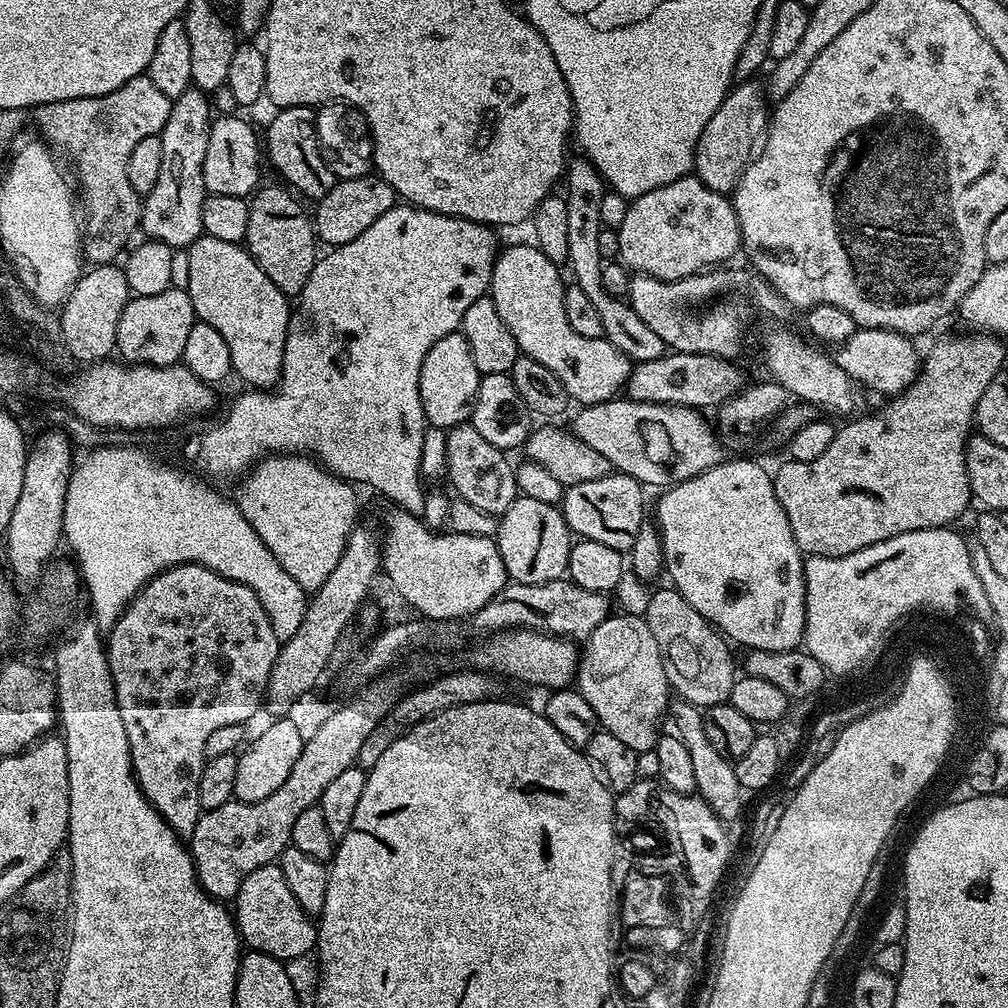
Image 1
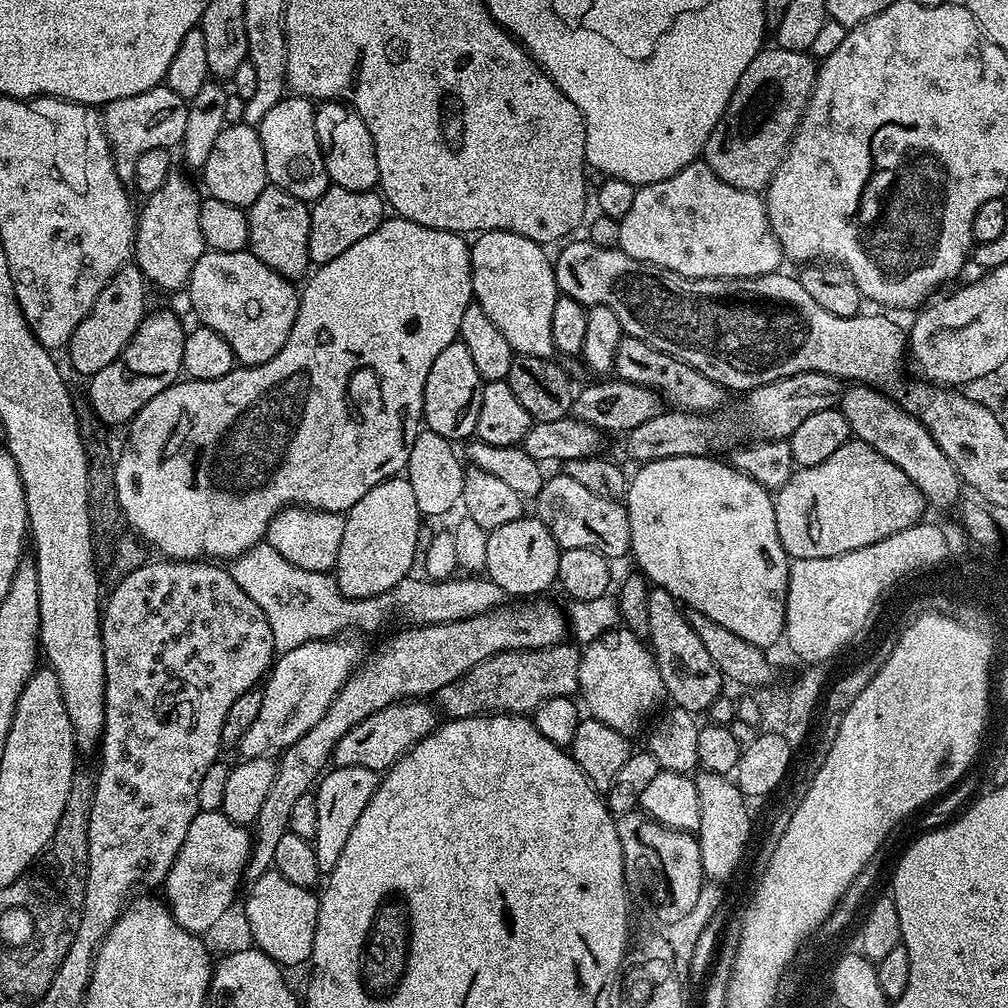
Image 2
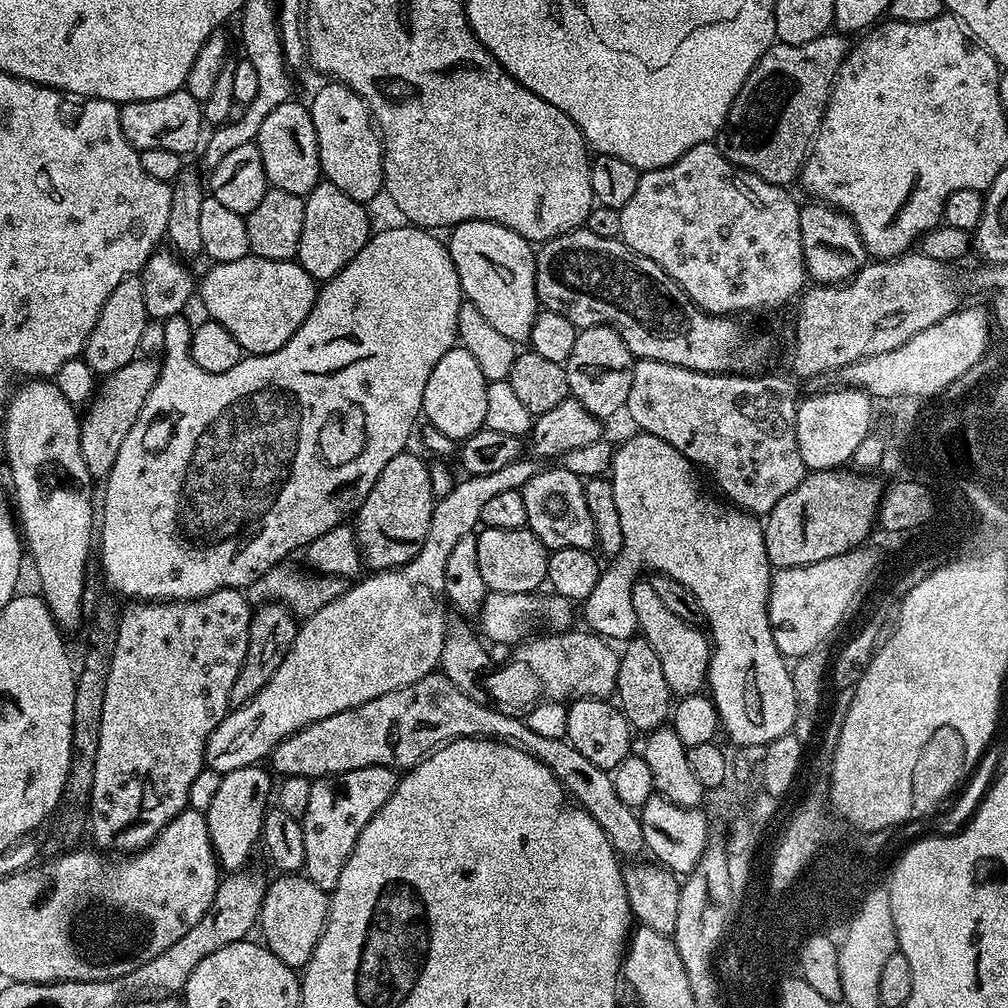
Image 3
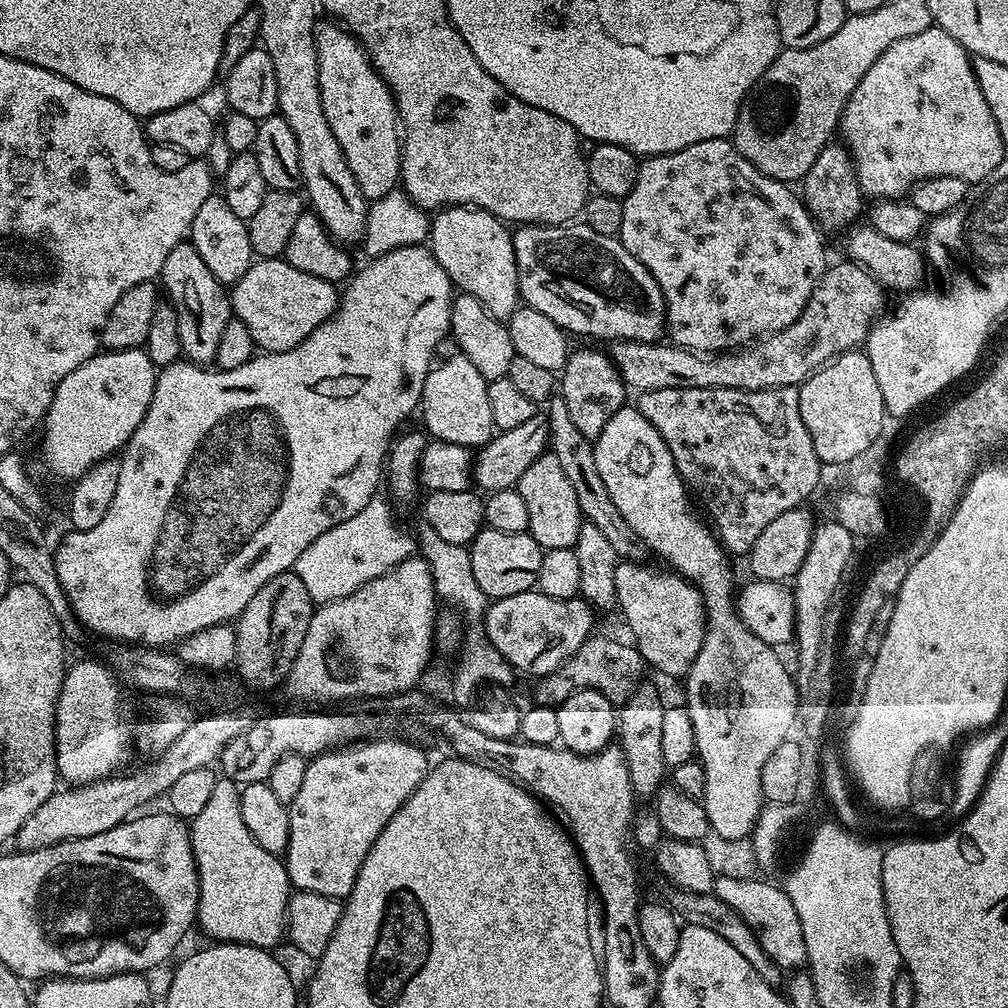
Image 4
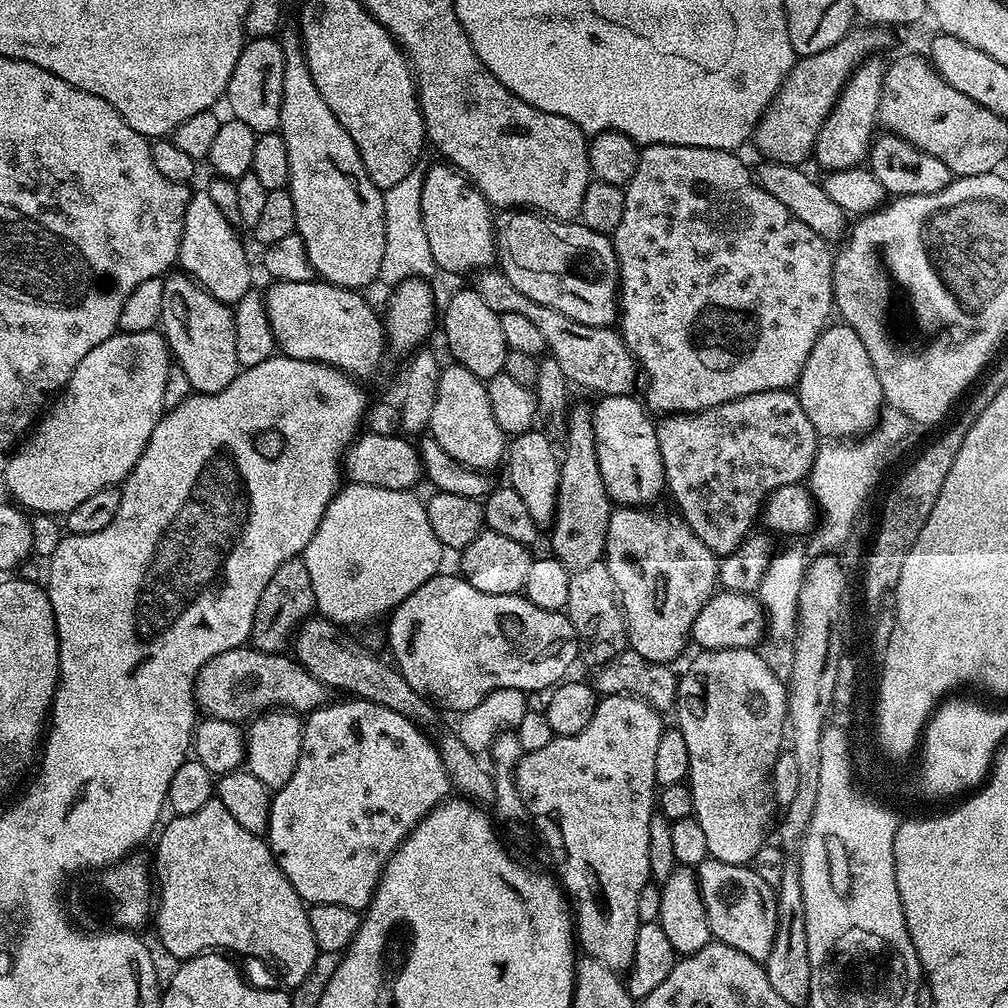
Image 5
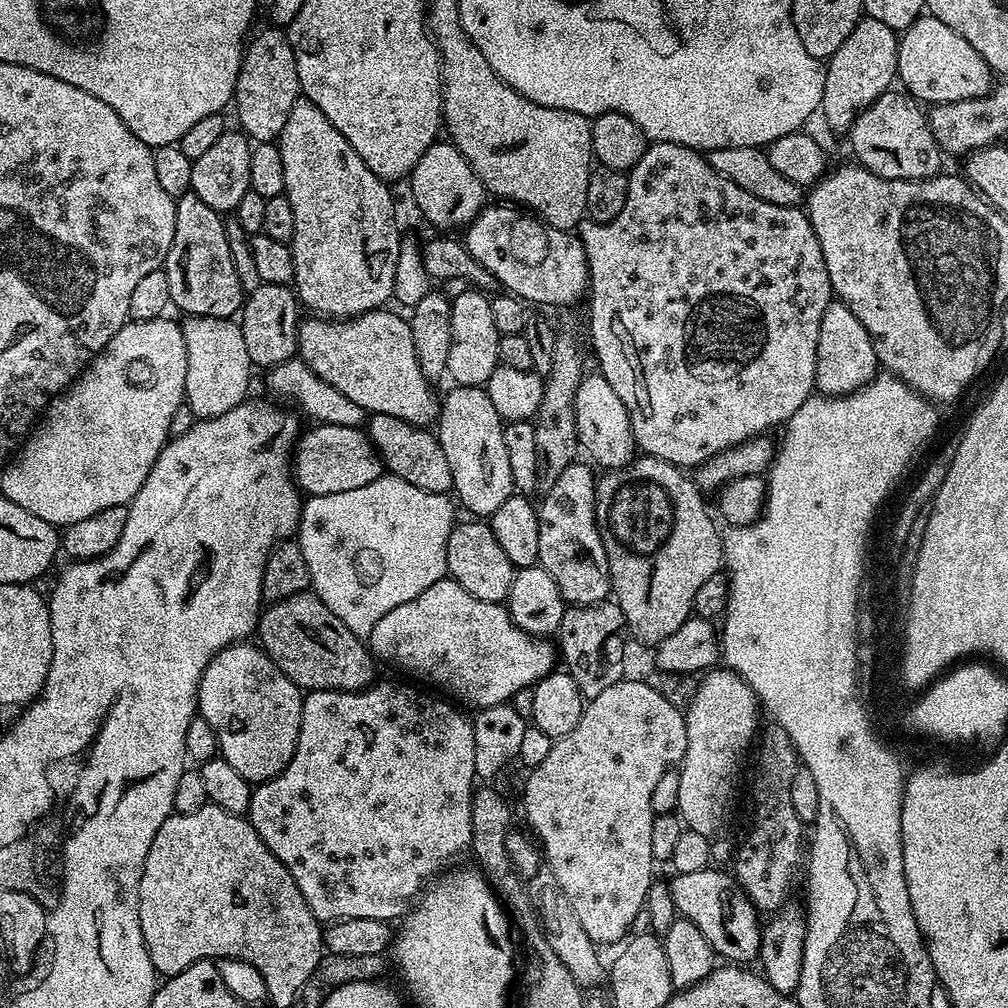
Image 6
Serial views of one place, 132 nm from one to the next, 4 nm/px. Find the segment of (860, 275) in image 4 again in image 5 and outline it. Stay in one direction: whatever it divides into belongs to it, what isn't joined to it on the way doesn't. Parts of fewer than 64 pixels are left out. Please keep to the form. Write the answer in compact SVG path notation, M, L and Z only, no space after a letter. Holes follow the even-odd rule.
M489 266L475 273L474 290L490 306L490 310L502 314L523 314L534 322L534 327L542 334L547 355L552 356L558 366L562 366L562 374L573 385L589 388L600 396L626 396L633 391L636 384L638 365L632 351L624 345L624 340L615 327L599 328L598 326L582 326L582 322L574 322L566 318L566 314L558 314L550 306L542 306L534 302L534 298L526 298L522 290L514 287L514 282L506 278L499 267Z

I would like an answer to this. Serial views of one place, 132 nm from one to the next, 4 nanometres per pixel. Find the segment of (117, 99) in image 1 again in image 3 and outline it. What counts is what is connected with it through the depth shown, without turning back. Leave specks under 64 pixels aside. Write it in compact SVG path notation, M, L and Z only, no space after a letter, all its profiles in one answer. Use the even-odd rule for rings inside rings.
M187 90L166 94L153 100L135 100L129 104L119 105L119 110L122 134L126 134L126 138L137 150L161 148L188 154L196 143L201 143L200 128L202 129L204 124L202 104Z

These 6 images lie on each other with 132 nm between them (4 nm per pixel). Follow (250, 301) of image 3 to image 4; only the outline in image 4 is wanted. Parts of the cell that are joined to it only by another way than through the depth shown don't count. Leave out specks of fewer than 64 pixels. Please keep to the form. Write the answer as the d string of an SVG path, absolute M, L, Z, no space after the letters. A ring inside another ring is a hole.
M260 258L238 278L238 282L231 285L230 299L235 319L241 320L250 330L250 338L261 353L285 352L298 346L311 332L318 330L322 322L326 322L340 307L340 292L337 285L329 280L314 278L314 274L306 274L306 270L298 270L290 266L283 258Z

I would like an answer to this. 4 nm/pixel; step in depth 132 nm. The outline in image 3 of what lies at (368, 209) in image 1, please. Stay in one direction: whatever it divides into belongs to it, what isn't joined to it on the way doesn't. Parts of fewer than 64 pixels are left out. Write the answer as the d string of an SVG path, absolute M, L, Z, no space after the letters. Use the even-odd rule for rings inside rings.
M321 182L304 197L304 217L302 218L302 238L298 242L296 260L318 282L334 278L348 263L358 250L370 238L368 228L368 212L363 203L350 194L342 194L338 186Z

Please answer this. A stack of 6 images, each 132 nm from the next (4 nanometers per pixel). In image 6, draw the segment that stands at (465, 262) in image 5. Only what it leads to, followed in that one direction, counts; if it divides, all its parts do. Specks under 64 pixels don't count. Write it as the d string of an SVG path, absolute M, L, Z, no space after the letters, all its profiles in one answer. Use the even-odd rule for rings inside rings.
M437 142L425 150L422 158L418 158L418 166L414 166L410 183L417 210L436 230L463 229L486 206L484 184L478 174L474 174L470 162L466 162L466 158L450 142Z

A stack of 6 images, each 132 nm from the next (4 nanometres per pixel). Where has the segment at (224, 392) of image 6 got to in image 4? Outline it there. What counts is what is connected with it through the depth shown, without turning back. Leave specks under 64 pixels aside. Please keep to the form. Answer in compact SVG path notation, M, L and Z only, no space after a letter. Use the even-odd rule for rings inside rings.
M190 242L179 244L170 250L166 262L162 262L158 280L162 288L164 283L164 288L168 291L167 303L171 304L178 318L181 353L193 364L211 365L218 354L222 330L226 330L226 322L234 316L225 285L220 284L214 274L210 274L206 262L202 262L202 254L198 254Z

